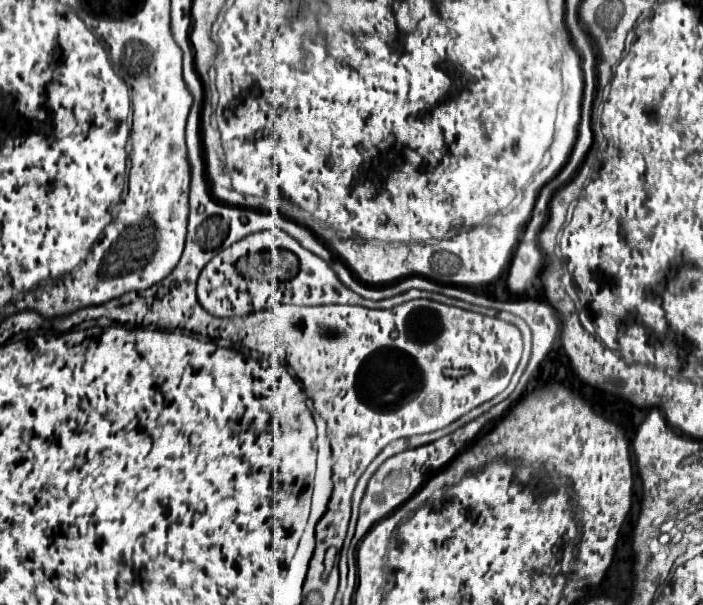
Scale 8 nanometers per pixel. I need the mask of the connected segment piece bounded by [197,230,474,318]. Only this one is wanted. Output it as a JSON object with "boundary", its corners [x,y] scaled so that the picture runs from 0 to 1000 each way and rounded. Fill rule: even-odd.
{"boundary":[[[380,380],[380,383],[366,383],[366,387],[354,387],[351,393],[346,393],[343,400],[331,403],[329,410],[312,417],[286,450],[283,466],[280,466],[280,493],[286,499],[286,506],[312,526],[329,526],[329,522],[349,522],[354,516],[366,516],[371,509],[385,509],[388,502],[417,502],[417,506],[459,506],[459,504],[501,504],[519,506],[519,509],[559,509],[570,499],[595,493],[607,493],[636,504],[649,506],[663,512],[673,512],[674,506],[651,496],[653,493],[640,493],[626,484],[605,483],[602,479],[579,479],[573,486],[548,493],[548,496],[522,496],[514,493],[511,486],[499,483],[474,450],[474,443],[457,430],[454,423],[437,417],[417,390],[405,387],[403,380]],[[388,413],[411,413],[417,417],[425,433],[425,453],[414,463],[397,463],[391,456],[391,443],[385,436],[385,417]],[[351,426],[354,436],[354,460],[346,456],[340,450],[340,430]]]}

